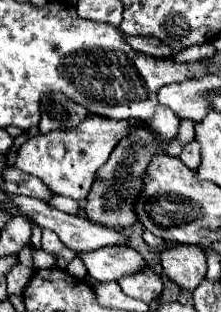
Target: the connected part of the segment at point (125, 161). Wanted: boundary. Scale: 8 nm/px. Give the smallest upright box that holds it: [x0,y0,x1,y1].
[86,121,170,229]

